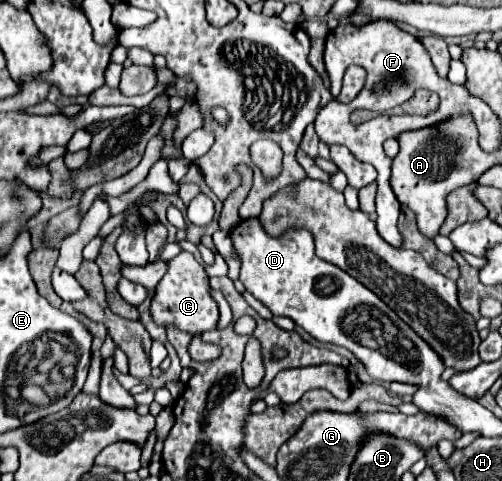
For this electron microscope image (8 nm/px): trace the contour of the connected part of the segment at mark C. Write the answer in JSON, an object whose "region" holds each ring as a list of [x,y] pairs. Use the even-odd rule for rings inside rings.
{"region":[[[181,252],[167,264],[169,268],[165,272],[165,278],[159,282],[151,302],[153,320],[161,326],[175,324],[177,328],[183,328],[185,332],[191,332],[195,336],[199,336],[199,332],[207,332],[215,328],[219,320],[219,308],[209,294],[209,284],[207,284],[209,278],[203,264],[191,252]]]}

